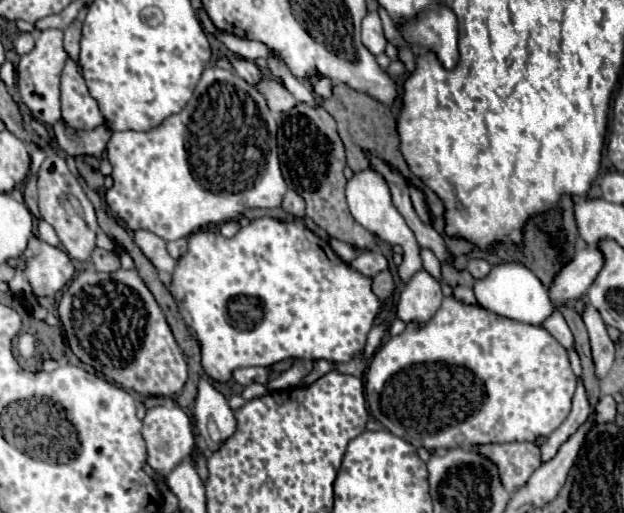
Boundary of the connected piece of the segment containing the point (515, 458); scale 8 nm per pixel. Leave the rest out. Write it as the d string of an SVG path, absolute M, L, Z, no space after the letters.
M511 442L511 444L487 444L475 446L483 456L493 460L499 468L501 482L507 492L517 492L529 476L541 466L539 448L533 442Z

